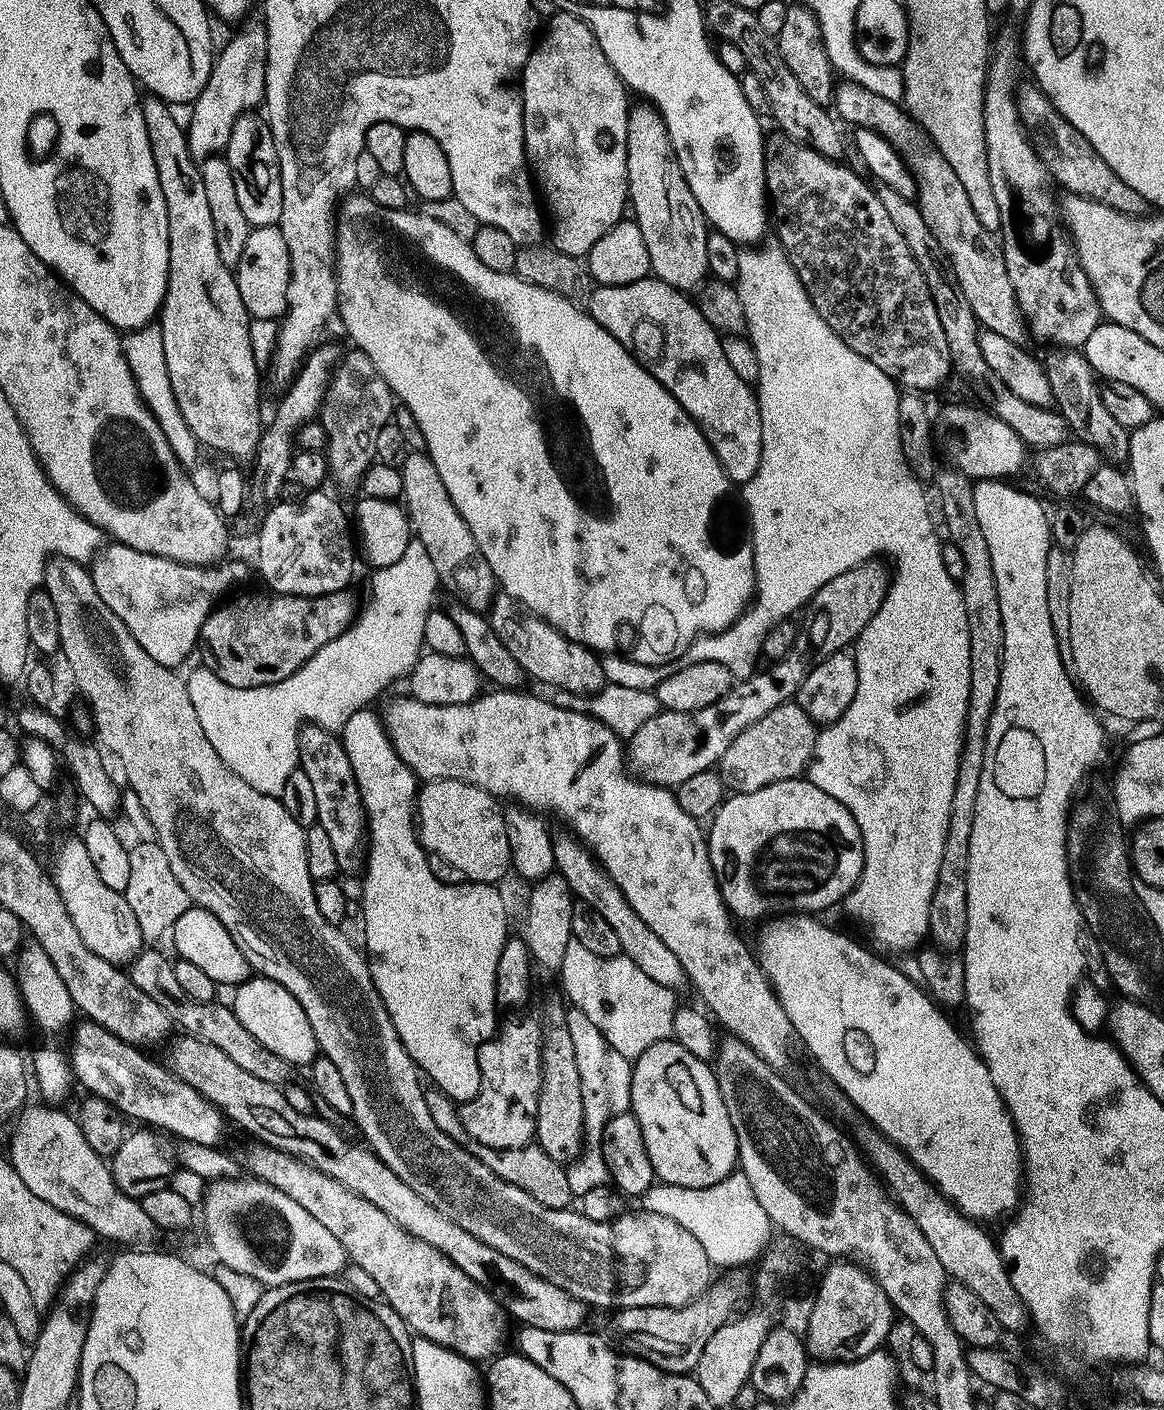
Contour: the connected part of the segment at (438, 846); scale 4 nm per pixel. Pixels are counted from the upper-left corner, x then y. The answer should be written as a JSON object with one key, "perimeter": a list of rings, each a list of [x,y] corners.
{"perimeter":[[[430,780],[419,785],[418,791],[416,793],[416,831],[423,843],[426,845],[427,851],[429,853],[435,854],[435,852],[440,852],[440,856],[453,868],[456,872],[461,872],[463,879],[465,881],[474,884],[496,884],[500,882],[500,879],[504,875],[509,875],[512,859],[510,858],[510,842],[506,842],[506,822],[504,821],[504,813],[502,811],[501,805],[499,804],[497,797],[490,795],[486,790],[482,790],[478,786],[473,784],[467,784],[461,780]]]}

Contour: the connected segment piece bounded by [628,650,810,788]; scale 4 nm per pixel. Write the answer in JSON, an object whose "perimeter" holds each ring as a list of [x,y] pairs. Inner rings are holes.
{"perimeter":[[[796,650],[777,659],[770,672],[758,670],[746,679],[737,681],[715,704],[696,711],[661,709],[646,720],[628,740],[628,762],[645,783],[675,788],[691,775],[709,771],[720,761],[722,754],[746,728],[770,710],[791,701],[798,693],[809,663],[800,662]]]}

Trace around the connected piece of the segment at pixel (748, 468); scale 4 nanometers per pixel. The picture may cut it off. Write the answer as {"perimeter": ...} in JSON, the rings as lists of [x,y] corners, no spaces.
{"perimeter":[[[649,278],[630,282],[630,286],[593,287],[586,300],[586,311],[602,330],[614,334],[628,353],[662,382],[704,429],[733,485],[742,486],[758,474],[762,458],[762,414],[753,385],[736,373],[724,353],[721,333],[706,322],[695,299],[666,282]]]}

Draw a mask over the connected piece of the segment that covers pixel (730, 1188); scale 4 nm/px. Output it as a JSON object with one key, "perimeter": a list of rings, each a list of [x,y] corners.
{"perimeter":[[[739,1170],[722,1178],[722,1182],[714,1182],[714,1186],[701,1188],[657,1182],[638,1197],[638,1204],[643,1211],[672,1218],[678,1226],[682,1226],[682,1230],[690,1230],[690,1234],[698,1238],[702,1250],[706,1250],[708,1261],[720,1270],[736,1270],[744,1266],[740,1264],[750,1263],[763,1250],[768,1234],[774,1230],[746,1174]]]}

